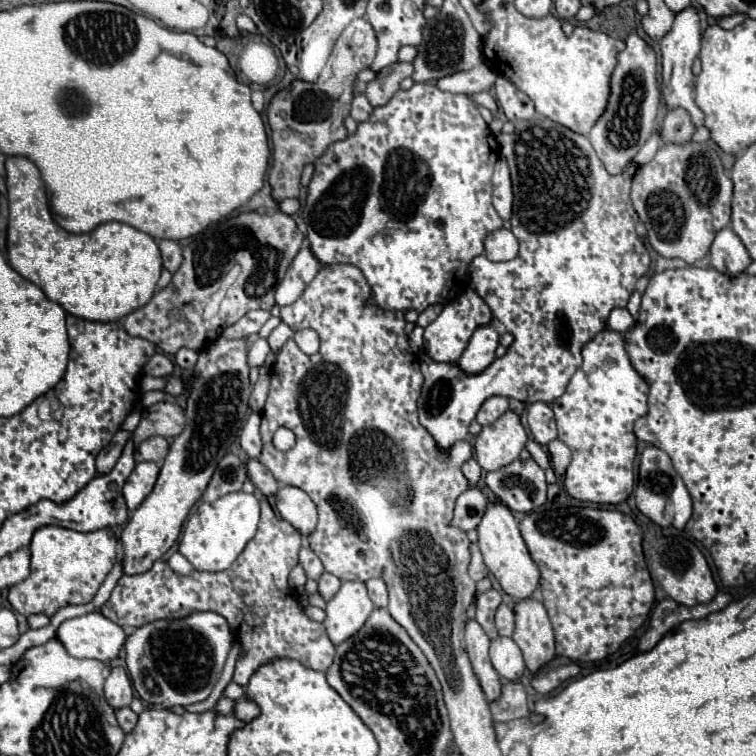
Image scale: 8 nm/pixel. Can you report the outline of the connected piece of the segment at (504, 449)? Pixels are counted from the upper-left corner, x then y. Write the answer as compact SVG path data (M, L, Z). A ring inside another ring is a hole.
M515 411L503 413L495 423L481 429L475 439L475 459L485 471L497 471L519 459L527 433Z

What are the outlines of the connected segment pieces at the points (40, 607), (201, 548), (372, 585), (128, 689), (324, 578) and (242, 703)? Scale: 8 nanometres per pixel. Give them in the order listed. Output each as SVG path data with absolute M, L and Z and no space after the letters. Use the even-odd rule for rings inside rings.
M45 525L33 533L31 545L31 575L9 589L9 603L21 615L55 615L65 605L89 603L103 579L118 559L117 539L111 529L79 533L73 529Z
M237 491L213 503L199 503L183 527L179 553L197 571L225 571L245 549L247 541L255 537L257 523L259 523L259 499L255 495Z
M369 579L365 585L367 585L369 597L375 603L375 607L387 607L387 587L385 587L385 583L379 581L379 579Z
M113 667L105 679L105 699L113 709L125 707L133 699L133 687L123 667Z
M323 573L321 575L321 579L319 579L319 593L321 593L321 597L325 601L331 601L335 597L335 593L339 591L339 587L341 587L341 581L335 575L331 575L331 573Z
M244 698L236 702L233 710L233 714L244 722L253 720L259 713L260 709L258 705Z

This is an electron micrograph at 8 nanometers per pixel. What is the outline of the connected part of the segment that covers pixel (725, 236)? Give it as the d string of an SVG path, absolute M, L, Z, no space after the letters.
M727 227L715 235L709 255L711 255L711 265L717 271L725 271L731 275L743 273L747 269L747 265L751 263L751 257L747 253L745 245L739 241L737 233Z

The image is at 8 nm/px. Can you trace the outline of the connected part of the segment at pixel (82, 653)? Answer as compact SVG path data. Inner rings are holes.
M87 613L63 621L55 631L55 639L71 657L111 661L119 655L125 633L101 613Z

